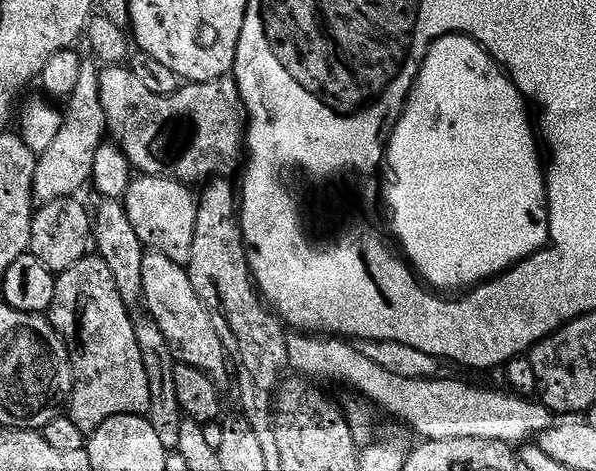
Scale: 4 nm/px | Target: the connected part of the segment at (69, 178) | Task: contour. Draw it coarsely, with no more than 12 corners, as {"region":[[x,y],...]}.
{"region":[[82,61],[34,203],[80,195],[107,138],[101,70]]}

